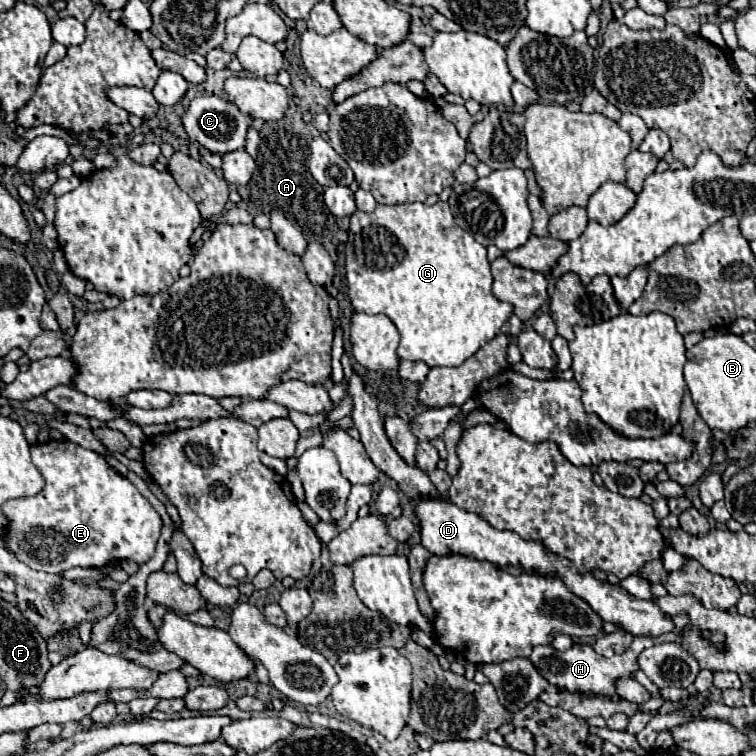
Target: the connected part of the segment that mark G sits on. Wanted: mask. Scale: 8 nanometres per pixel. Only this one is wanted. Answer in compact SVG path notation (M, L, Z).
M422 202L414 204L400 204L400 206L378 206L372 214L356 210L356 214L350 218L350 230L348 230L348 244L346 244L346 280L348 280L348 296L352 300L352 306L356 312L366 314L386 314L398 328L402 340L398 346L398 356L402 360L422 360L428 366L460 366L464 360L476 354L478 348L482 348L486 342L490 342L502 328L502 324L512 316L514 306L508 302L498 300L492 294L492 272L490 262L486 258L486 248L474 240L474 236L462 228L456 226L456 220L450 212L448 202L436 202L434 206L426 206Z

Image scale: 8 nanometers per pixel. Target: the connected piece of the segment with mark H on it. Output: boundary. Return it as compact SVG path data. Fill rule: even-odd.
M682 613L676 615L674 618L676 628L674 632L664 634L658 638L652 640L646 640L646 638L634 638L632 646L620 654L620 656L612 656L612 658L604 658L600 654L596 654L588 644L574 644L570 650L556 650L554 646L538 646L532 650L532 654L528 656L530 662L536 666L536 670L556 688L564 688L564 690L570 690L570 692L594 692L594 694L604 694L604 696L614 696L614 682L618 678L624 678L624 676L632 676L636 670L638 670L638 654L648 648L650 644L660 644L666 642L675 642L679 638L679 633L682 628L688 623L687 616Z

